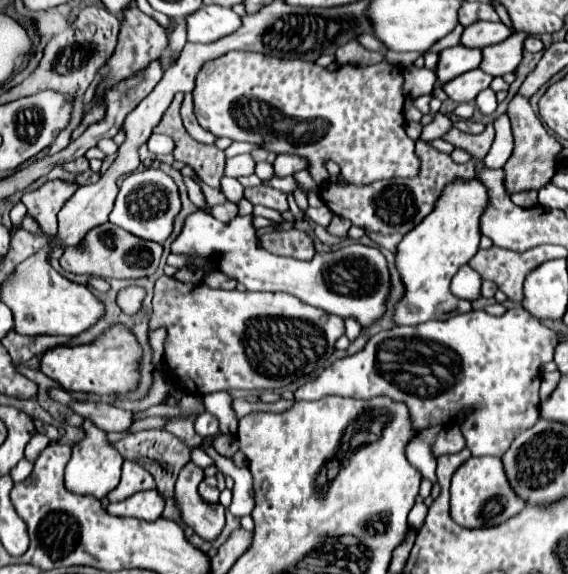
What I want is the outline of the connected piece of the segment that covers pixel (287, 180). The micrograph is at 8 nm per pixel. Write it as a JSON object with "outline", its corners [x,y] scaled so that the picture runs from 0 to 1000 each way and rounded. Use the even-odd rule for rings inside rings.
{"outline":[[[511,305],[511,308],[500,308],[500,312],[489,312],[489,308],[482,308],[472,322],[479,322],[482,329],[493,329],[493,333],[500,333],[500,336],[518,336],[521,329],[525,329],[525,319],[521,319],[521,312]]]}

